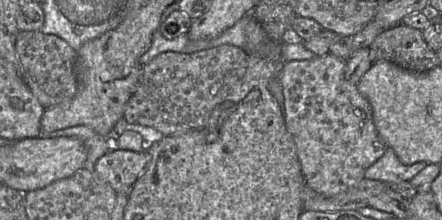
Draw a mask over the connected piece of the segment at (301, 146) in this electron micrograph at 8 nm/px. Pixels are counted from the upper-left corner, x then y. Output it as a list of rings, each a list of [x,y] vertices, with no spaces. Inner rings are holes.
[[[329,53],[308,60],[284,62],[279,73],[284,103],[284,121],[296,146],[304,184],[317,193],[334,196],[358,184],[364,173],[385,152],[387,145],[373,121],[372,108],[357,85],[345,78],[345,61]]]

